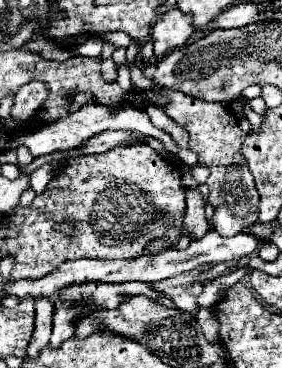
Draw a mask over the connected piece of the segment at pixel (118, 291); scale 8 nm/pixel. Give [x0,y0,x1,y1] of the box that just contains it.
[49,281,165,347]

